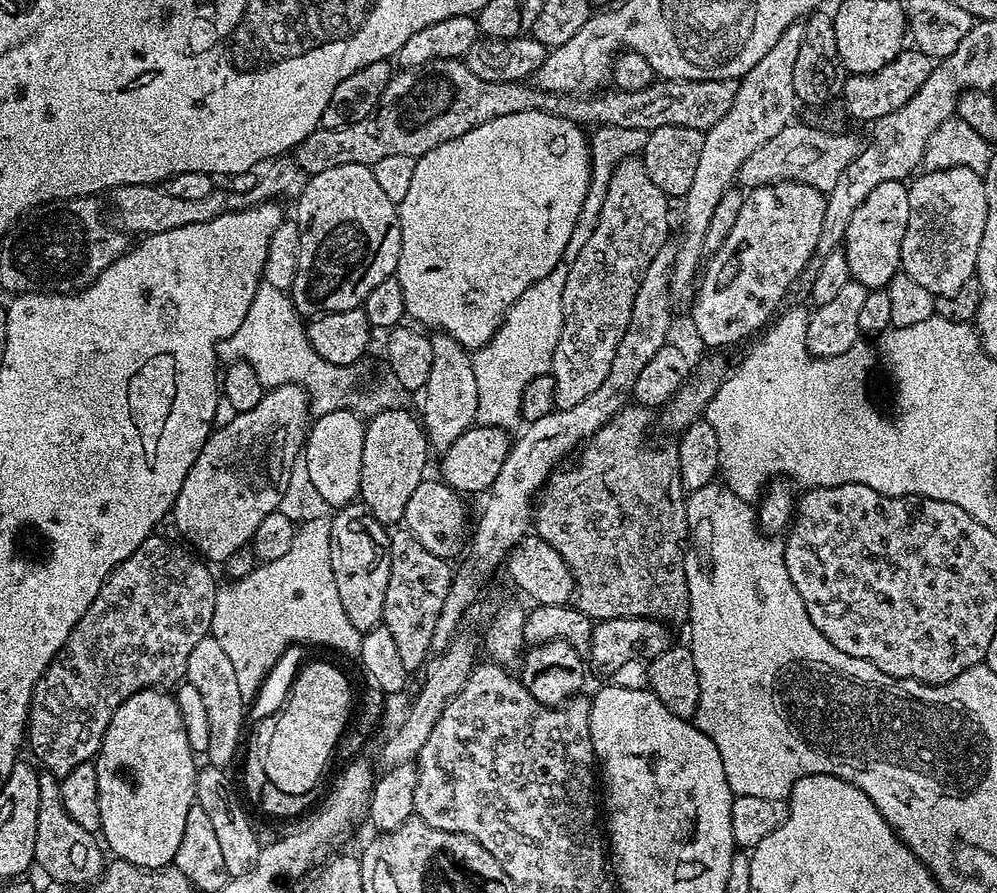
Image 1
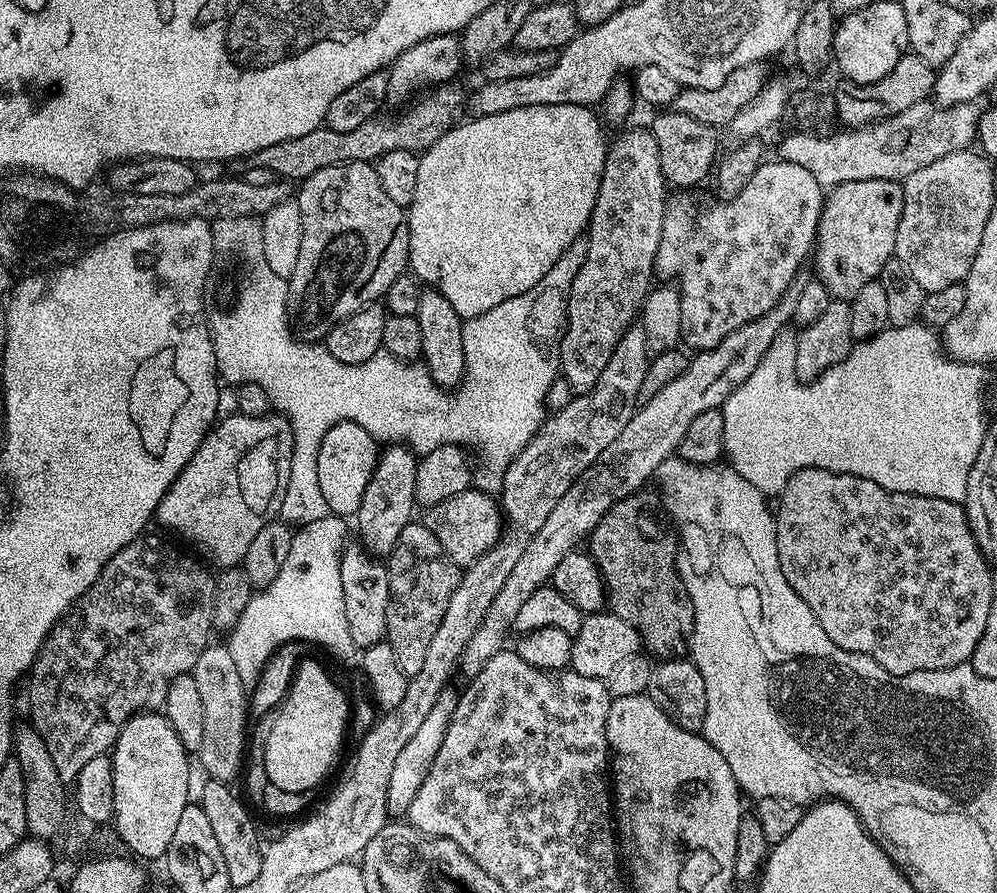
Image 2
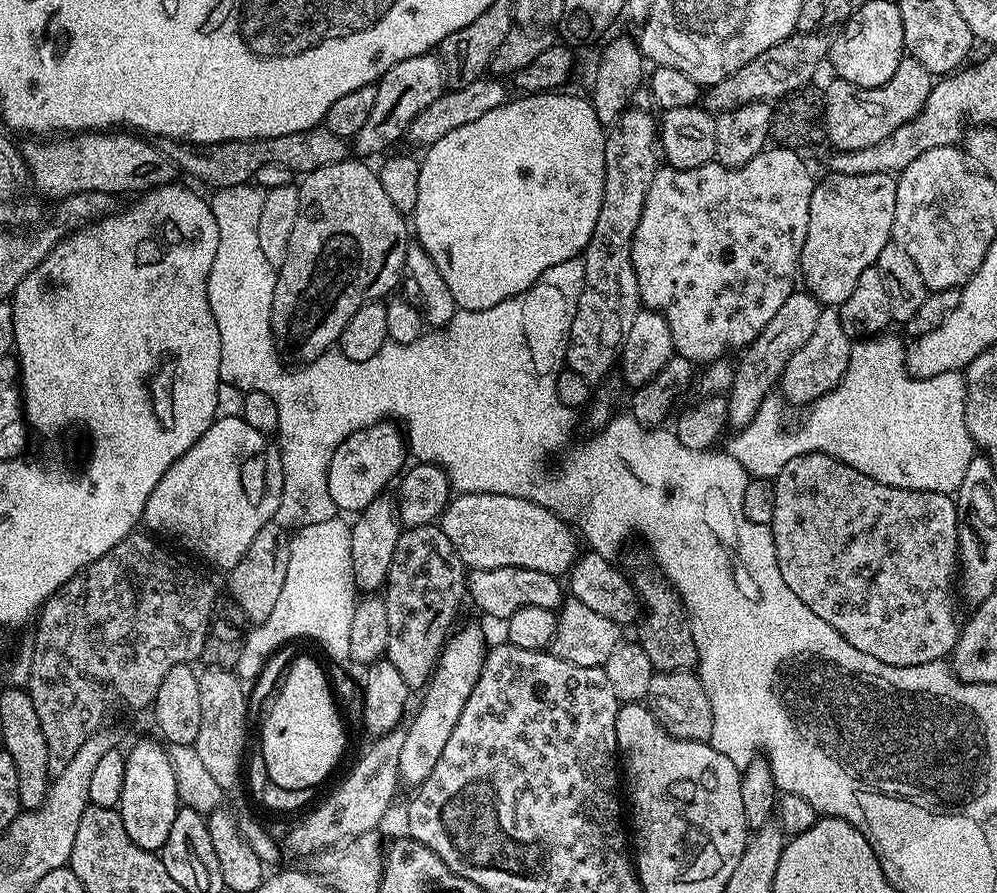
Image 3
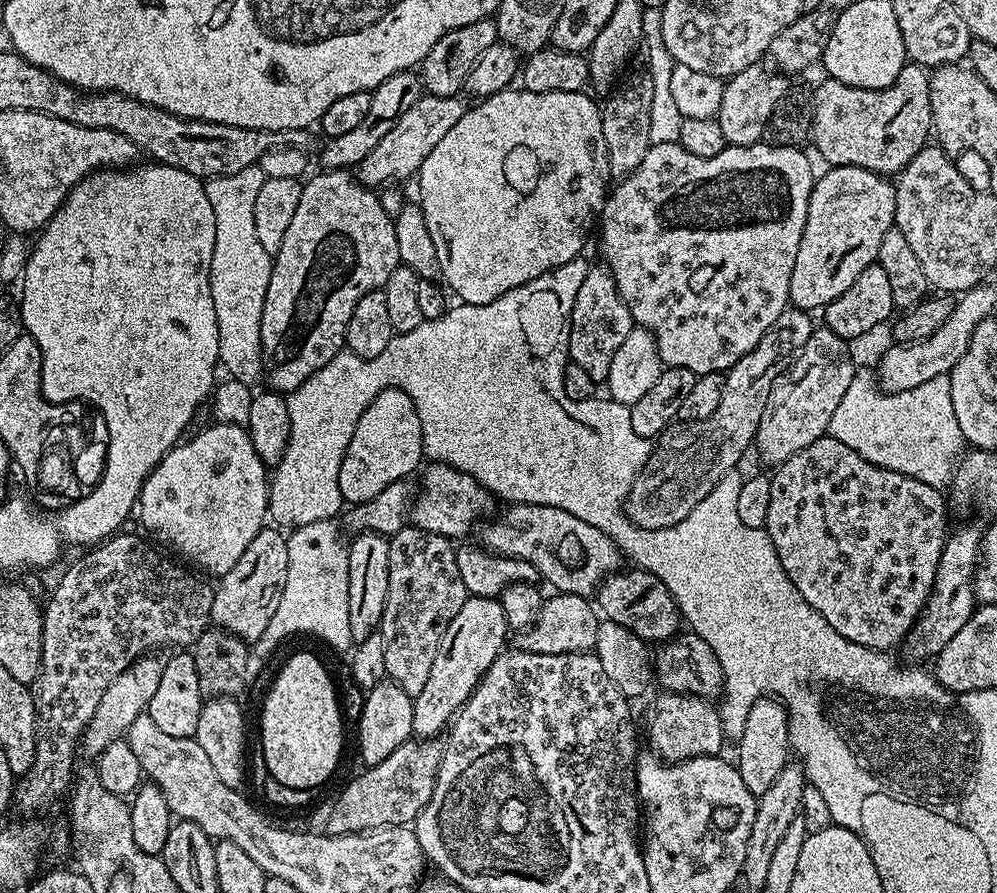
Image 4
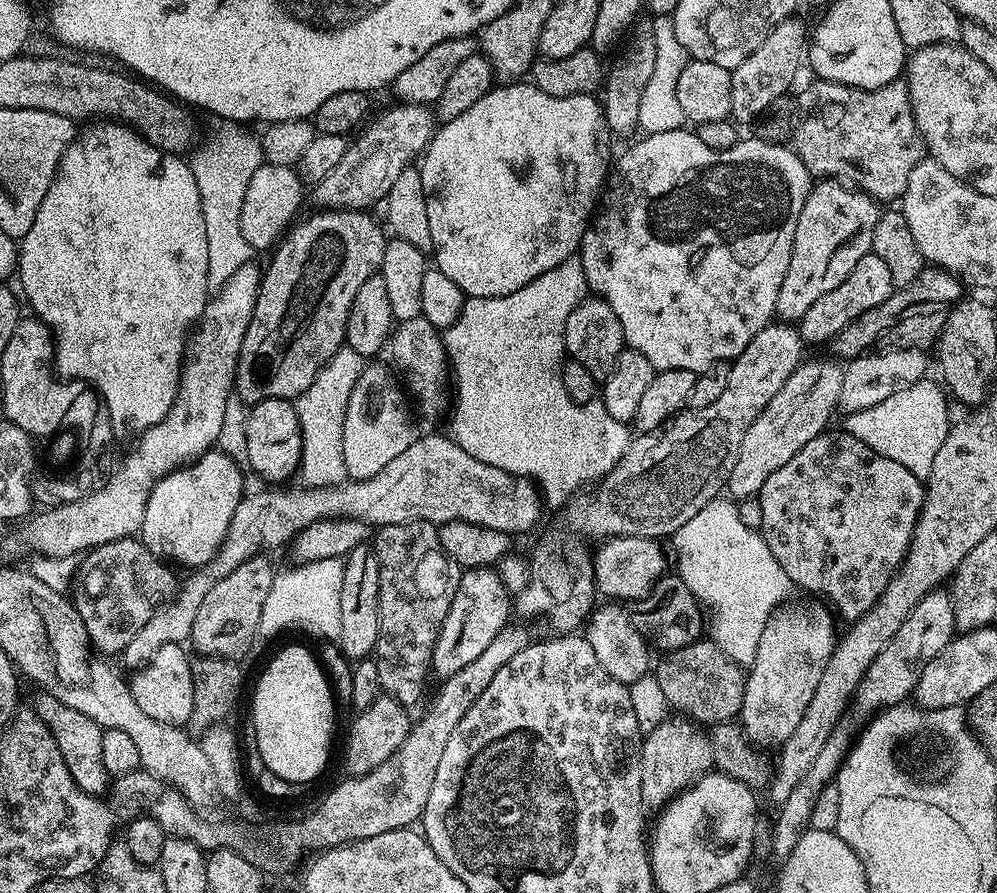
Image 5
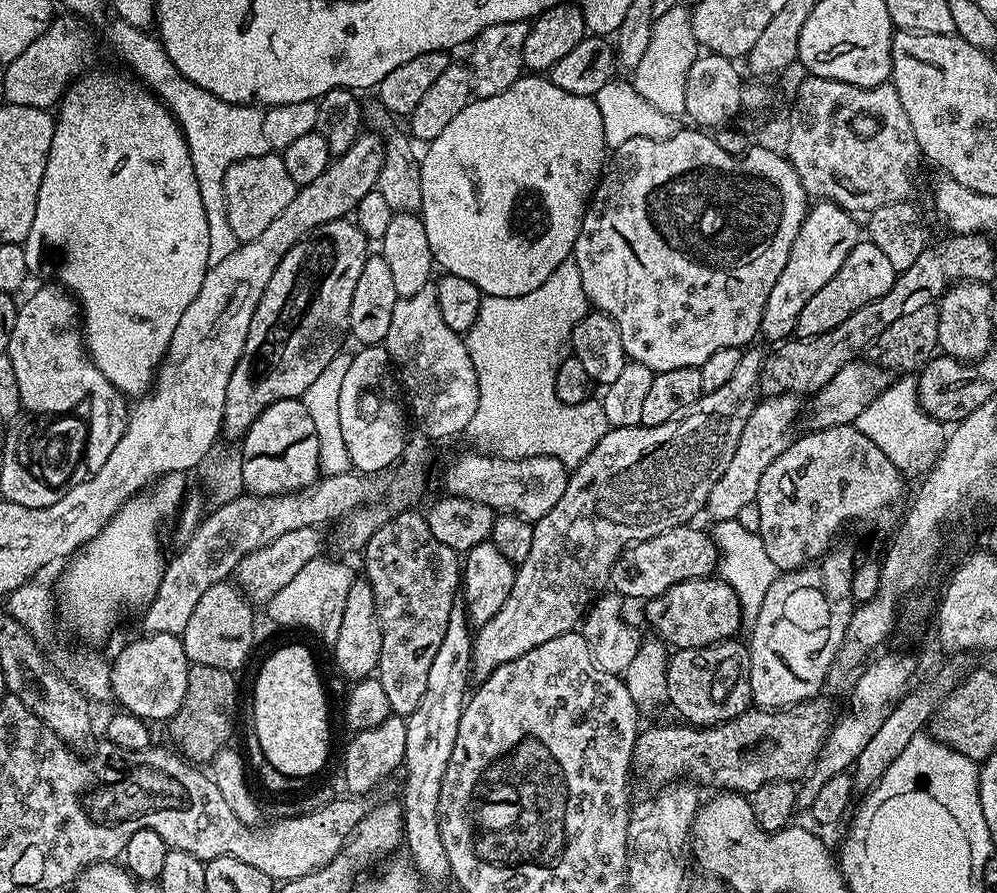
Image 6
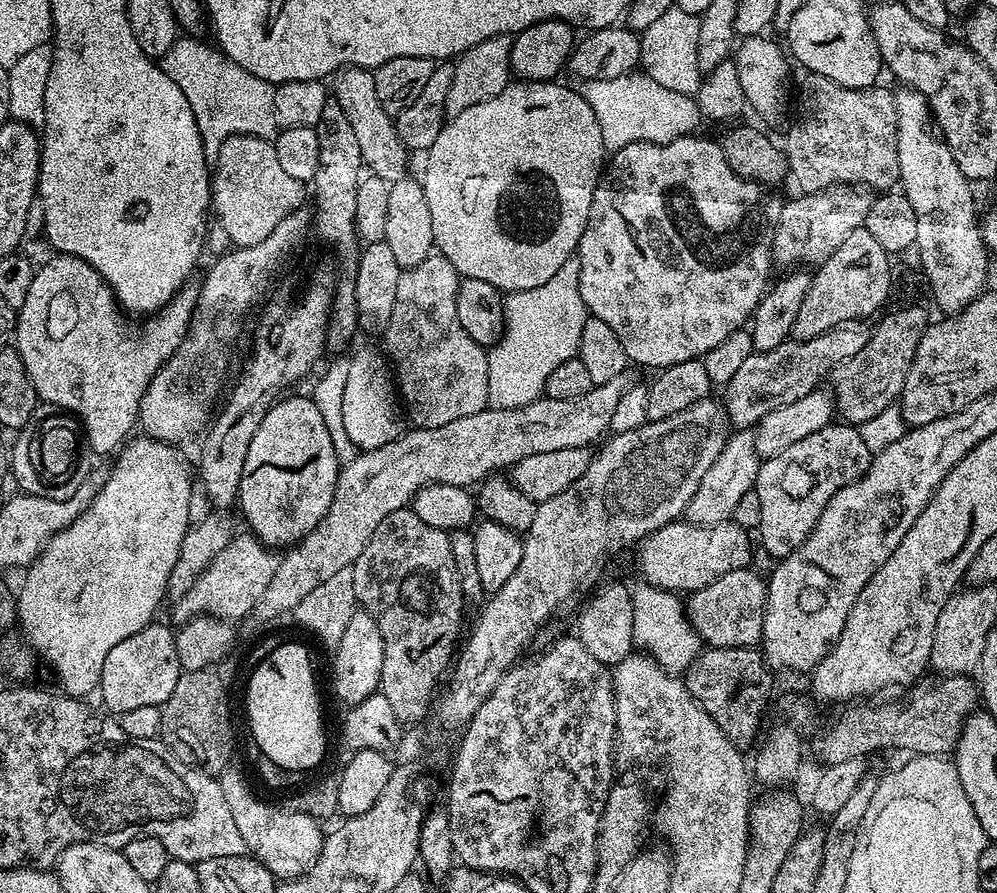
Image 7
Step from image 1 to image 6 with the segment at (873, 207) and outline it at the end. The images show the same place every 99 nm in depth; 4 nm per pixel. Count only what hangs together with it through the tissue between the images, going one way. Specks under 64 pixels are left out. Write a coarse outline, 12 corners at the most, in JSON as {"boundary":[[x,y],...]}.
{"boundary":[[813,203],[766,298],[760,336],[783,342],[862,239],[857,217]]}

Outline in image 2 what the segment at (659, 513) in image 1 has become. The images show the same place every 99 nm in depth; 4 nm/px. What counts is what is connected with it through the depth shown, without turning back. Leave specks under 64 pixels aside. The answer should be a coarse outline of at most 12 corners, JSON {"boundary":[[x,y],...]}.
{"boundary":[[648,490],[586,548],[607,607],[653,657],[689,651],[694,602],[677,533]]}

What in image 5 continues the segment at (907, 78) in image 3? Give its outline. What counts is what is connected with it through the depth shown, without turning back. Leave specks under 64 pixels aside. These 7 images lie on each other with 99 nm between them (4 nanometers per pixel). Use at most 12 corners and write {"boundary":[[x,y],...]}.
{"boundary":[[813,79],[790,141],[816,178],[899,201],[925,159],[907,79]]}

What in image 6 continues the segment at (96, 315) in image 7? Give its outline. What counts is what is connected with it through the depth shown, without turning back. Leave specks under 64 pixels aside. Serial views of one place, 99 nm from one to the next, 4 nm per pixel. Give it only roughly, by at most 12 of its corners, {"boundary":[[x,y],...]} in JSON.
{"boundary":[[63,287],[19,305],[6,355],[25,413],[88,408],[89,473],[128,425]]}

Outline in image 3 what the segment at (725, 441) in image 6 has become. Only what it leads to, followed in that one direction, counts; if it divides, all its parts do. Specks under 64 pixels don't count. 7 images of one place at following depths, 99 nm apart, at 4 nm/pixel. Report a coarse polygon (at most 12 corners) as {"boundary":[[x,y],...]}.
{"boundary":[[793,290],[741,355],[726,393],[742,429],[818,327],[820,301]]}

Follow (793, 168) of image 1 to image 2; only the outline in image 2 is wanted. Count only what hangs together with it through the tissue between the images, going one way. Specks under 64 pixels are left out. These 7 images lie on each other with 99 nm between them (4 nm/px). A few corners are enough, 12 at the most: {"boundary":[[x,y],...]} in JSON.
{"boundary":[[920,100],[830,136],[789,131],[778,156],[825,190],[903,182],[971,149],[981,105]]}

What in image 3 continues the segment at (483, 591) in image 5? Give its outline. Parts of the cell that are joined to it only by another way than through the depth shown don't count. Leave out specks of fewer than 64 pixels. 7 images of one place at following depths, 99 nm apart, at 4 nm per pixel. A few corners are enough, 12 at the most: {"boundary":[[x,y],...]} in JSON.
{"boundary":[[483,630],[441,648],[404,728],[400,784],[430,778],[482,674]]}

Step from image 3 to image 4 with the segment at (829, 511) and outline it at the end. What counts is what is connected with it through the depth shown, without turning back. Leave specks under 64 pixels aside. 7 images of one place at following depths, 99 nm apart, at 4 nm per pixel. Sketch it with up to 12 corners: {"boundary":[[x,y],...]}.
{"boundary":[[827,434],[764,528],[842,638],[892,650],[932,593],[945,493]]}

